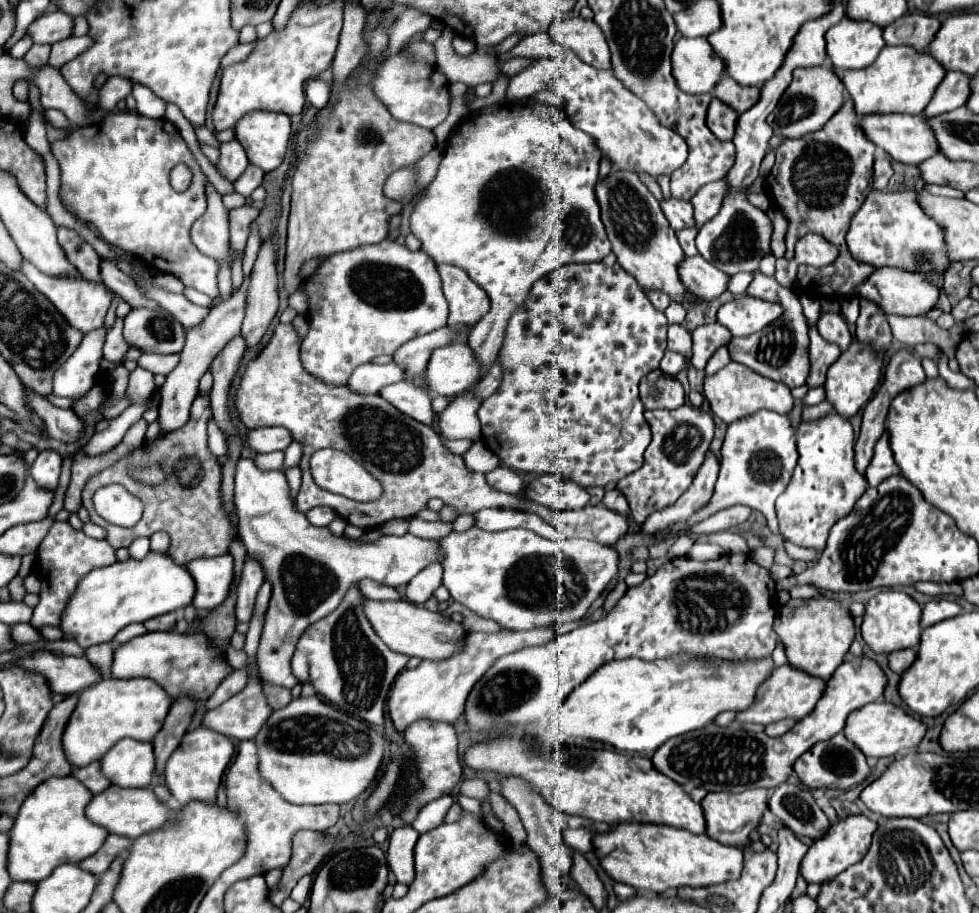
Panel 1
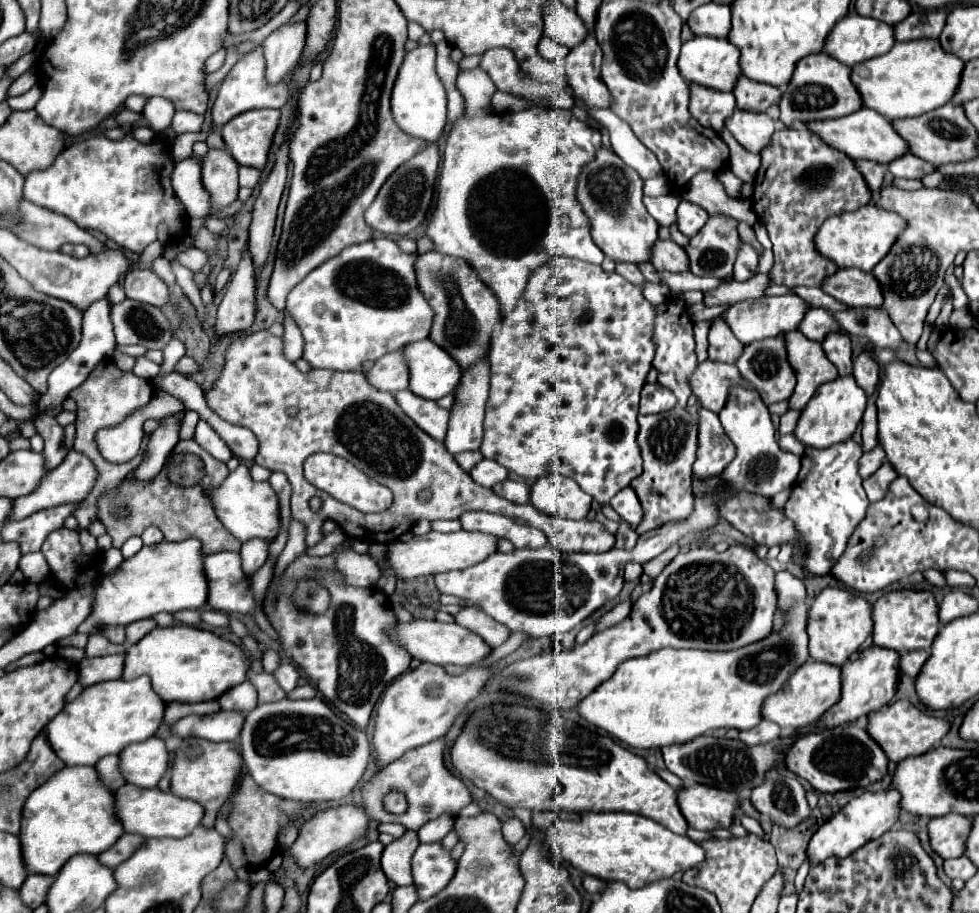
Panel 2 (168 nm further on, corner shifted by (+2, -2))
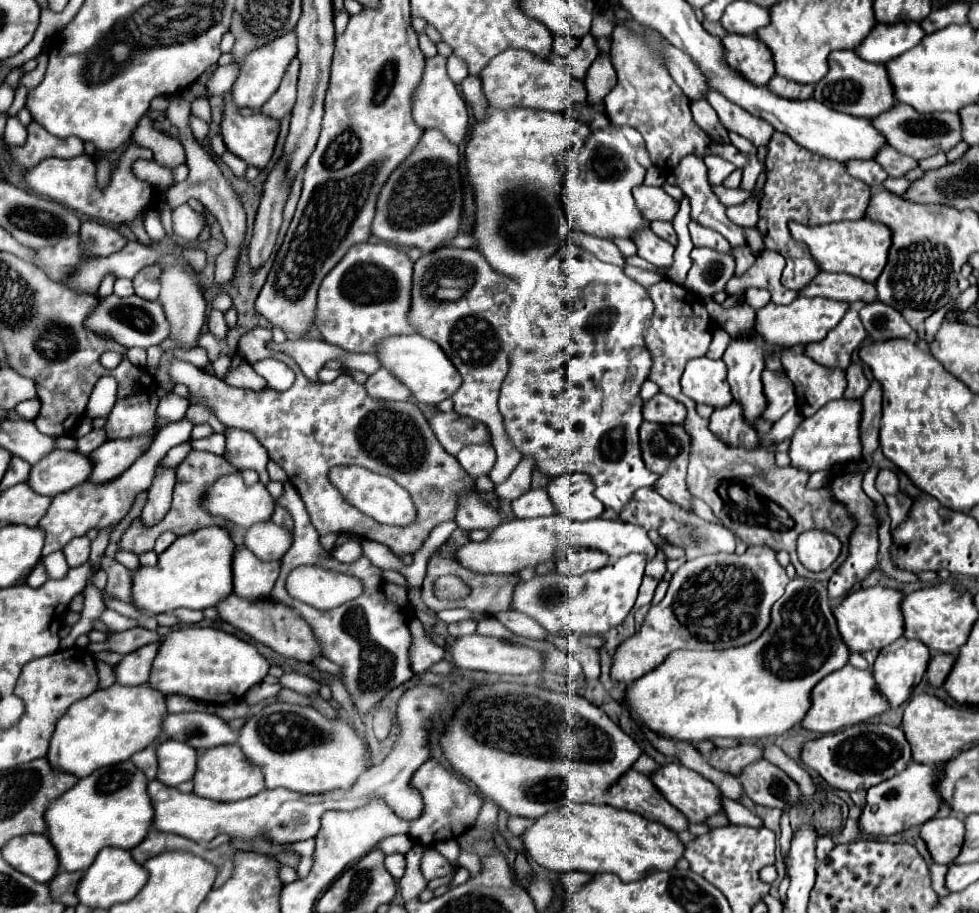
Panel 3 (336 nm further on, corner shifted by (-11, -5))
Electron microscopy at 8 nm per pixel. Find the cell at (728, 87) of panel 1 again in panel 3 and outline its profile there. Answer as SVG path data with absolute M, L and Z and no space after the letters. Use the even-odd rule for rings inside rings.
M775 75L767 87L775 91L775 95L785 97L785 99L811 99L813 89L815 89L813 85L801 85L791 79L783 79L781 75Z

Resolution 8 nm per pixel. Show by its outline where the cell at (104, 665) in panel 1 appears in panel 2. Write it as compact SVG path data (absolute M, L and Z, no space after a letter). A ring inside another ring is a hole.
M92 634L86 644L86 656L90 656L90 658L104 656L104 654L122 654L122 652L126 652L126 646L122 646L122 644L116 646L102 634Z

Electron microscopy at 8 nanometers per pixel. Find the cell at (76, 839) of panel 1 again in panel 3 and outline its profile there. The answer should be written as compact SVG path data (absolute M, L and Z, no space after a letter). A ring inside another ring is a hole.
M123 761L97 769L51 803L45 821L49 825L47 835L59 855L59 867L63 871L85 871L103 847L133 849L139 845L147 837L153 819L147 783L143 771L139 771L131 761Z

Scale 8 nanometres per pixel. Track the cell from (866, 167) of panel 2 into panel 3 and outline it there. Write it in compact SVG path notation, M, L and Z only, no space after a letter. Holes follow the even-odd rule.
M859 159L859 163L845 163L845 167L851 177L861 179L871 187L881 187L881 183L887 179L887 173L883 171L883 167L873 159Z

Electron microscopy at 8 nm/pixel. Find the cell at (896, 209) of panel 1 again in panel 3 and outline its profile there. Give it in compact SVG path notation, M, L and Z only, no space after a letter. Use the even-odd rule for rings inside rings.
M863 217L857 221L839 221L839 223L813 225L813 227L791 223L789 229L795 241L807 245L809 255L815 259L819 271L847 273L867 283L875 283L887 263L887 251L891 247L891 231L883 223L875 223Z

